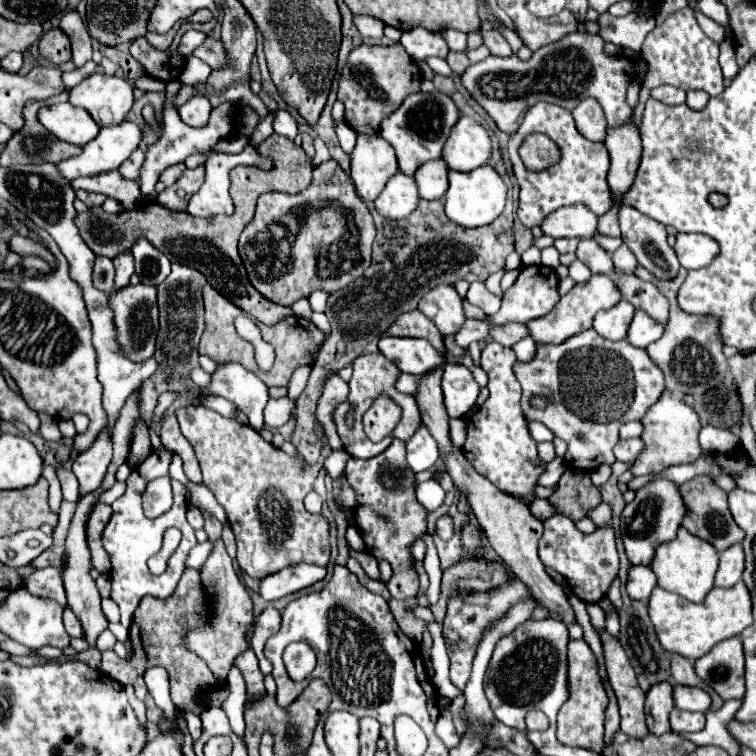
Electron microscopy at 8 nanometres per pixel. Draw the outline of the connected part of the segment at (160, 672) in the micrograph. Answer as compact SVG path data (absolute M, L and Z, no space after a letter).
M160 666L148 668L148 672L144 672L144 680L146 680L146 686L148 686L148 694L162 708L162 712L168 716L168 720L174 722L176 720L176 706L170 700L168 674L164 672L164 668L160 668Z

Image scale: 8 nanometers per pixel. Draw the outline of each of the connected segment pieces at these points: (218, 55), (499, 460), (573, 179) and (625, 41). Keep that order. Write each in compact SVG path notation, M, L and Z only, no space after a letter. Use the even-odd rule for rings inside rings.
M206 38L206 42L194 52L194 56L208 62L208 66L212 70L218 70L226 62L226 54L224 54L222 44L218 40L212 40L212 38Z
M488 342L482 350L480 366L486 370L490 382L490 398L470 416L468 422L468 438L462 446L468 460L472 460L472 466L476 472L480 472L484 478L488 478L494 486L508 494L522 496L526 504L534 500L534 486L538 484L540 472L544 472L544 464L540 462L536 442L532 440L528 432L528 424L522 414L520 406L520 382L514 374L514 362L516 354L512 348L506 348L498 342Z
M546 102L534 104L528 110L520 130L510 136L508 152L510 152L510 160L512 160L512 166L514 166L514 176L520 184L518 218L522 220L524 226L528 226L528 228L532 228L534 224L540 226L542 220L550 212L554 212L562 206L584 204L588 210L596 212L596 216L602 216L604 212L608 212L612 208L612 192L610 192L608 182L606 182L608 150L606 150L604 144L590 142L584 136L580 136L570 110L554 106L554 104L546 104ZM534 132L546 134L560 148L560 160L554 166L550 166L546 172L544 170L540 170L540 172L528 170L518 156L518 148L522 146L522 140L528 134L534 134Z
M606 12L598 16L598 26L600 26L598 34L604 38L604 42L612 42L618 48L630 48L638 52L648 32L654 30L656 22L652 16L638 16L634 12L622 18L616 18Z

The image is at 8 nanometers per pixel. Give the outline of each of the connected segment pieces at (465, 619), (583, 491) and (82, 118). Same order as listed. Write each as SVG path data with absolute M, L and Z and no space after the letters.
M512 576L512 584L504 584L504 588L496 588L496 592L480 592L480 596L452 596L452 600L448 600L448 610L446 610L442 630L448 646L448 656L450 656L450 680L460 690L464 690L468 676L472 672L472 660L476 656L476 644L480 642L480 636L484 636L490 624L506 616L506 612L514 604L524 600L536 600L536 598L518 576Z
M566 468L560 478L560 486L550 498L550 502L558 508L560 514L580 520L588 510L596 508L602 502L598 488L590 482L590 474L576 468Z
M70 102L44 106L38 116L48 132L76 146L88 144L100 132L100 126L92 120L92 116L84 108L76 108Z

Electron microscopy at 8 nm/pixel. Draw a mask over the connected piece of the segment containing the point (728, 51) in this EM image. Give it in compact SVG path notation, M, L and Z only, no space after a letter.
M724 40L720 44L720 66L724 72L724 78L734 78L738 74L738 64L736 64L736 56L734 56L734 44L730 44L730 40Z

